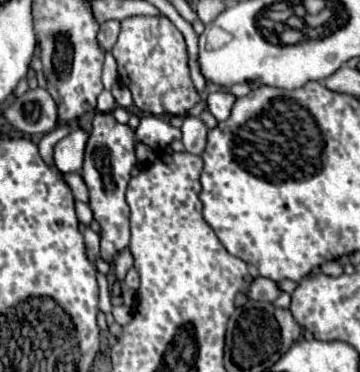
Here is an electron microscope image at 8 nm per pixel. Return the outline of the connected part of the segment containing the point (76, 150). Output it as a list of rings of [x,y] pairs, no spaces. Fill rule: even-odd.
[[[83,129],[71,131],[67,137],[63,137],[55,149],[53,149],[53,157],[55,157],[55,167],[61,173],[75,173],[81,169],[81,161],[83,161],[83,151],[85,151],[85,141],[87,141],[89,133]]]

